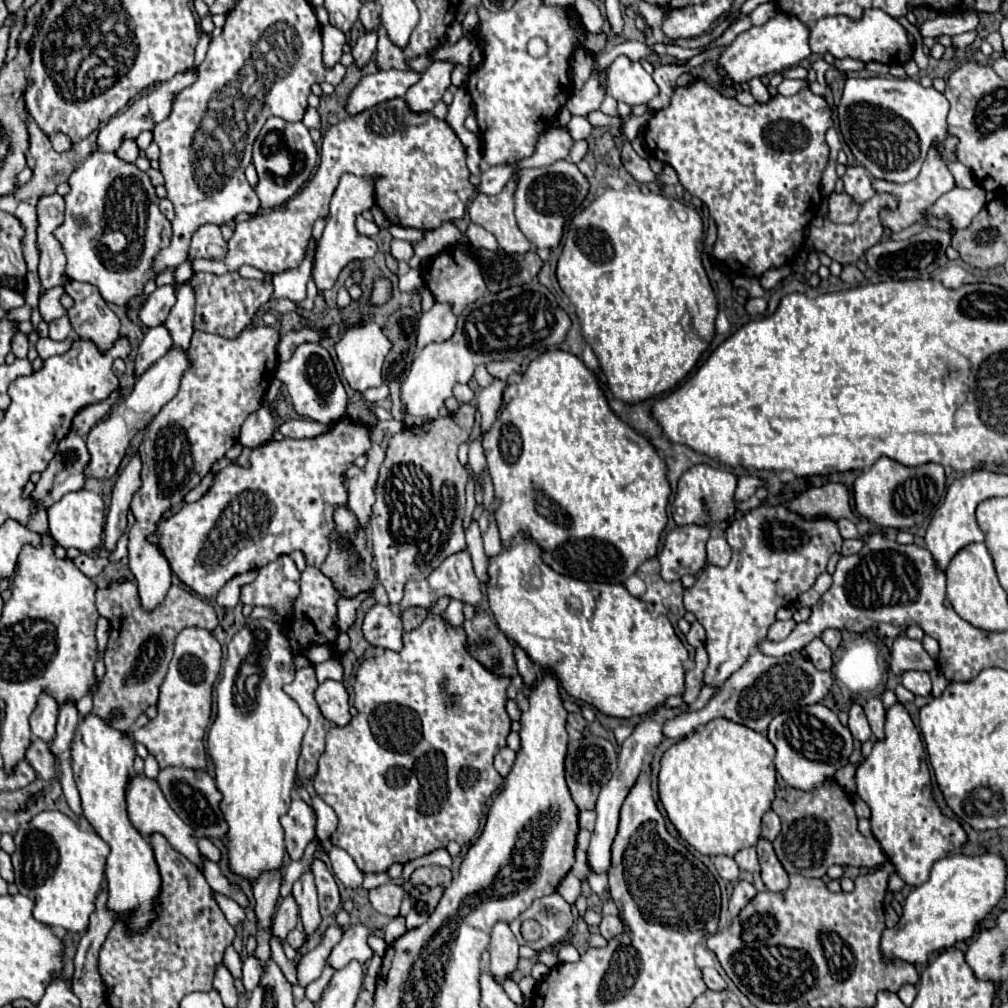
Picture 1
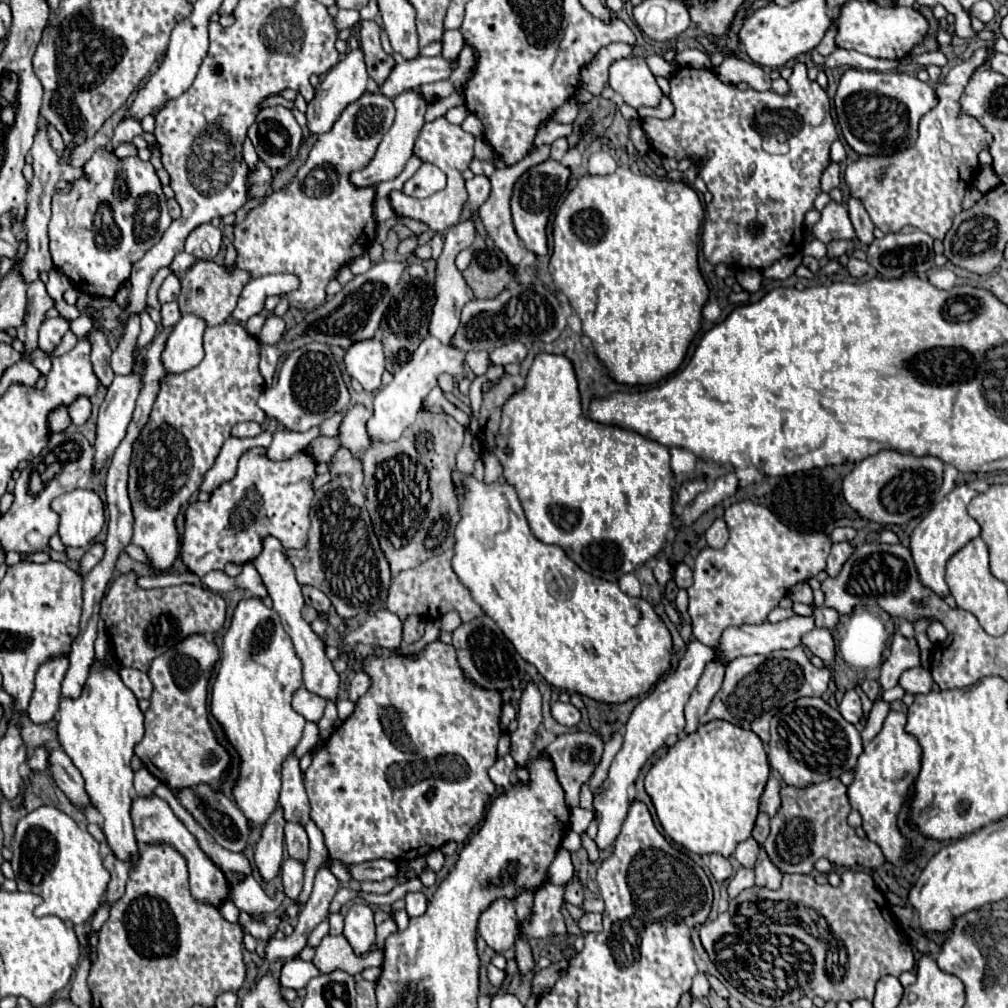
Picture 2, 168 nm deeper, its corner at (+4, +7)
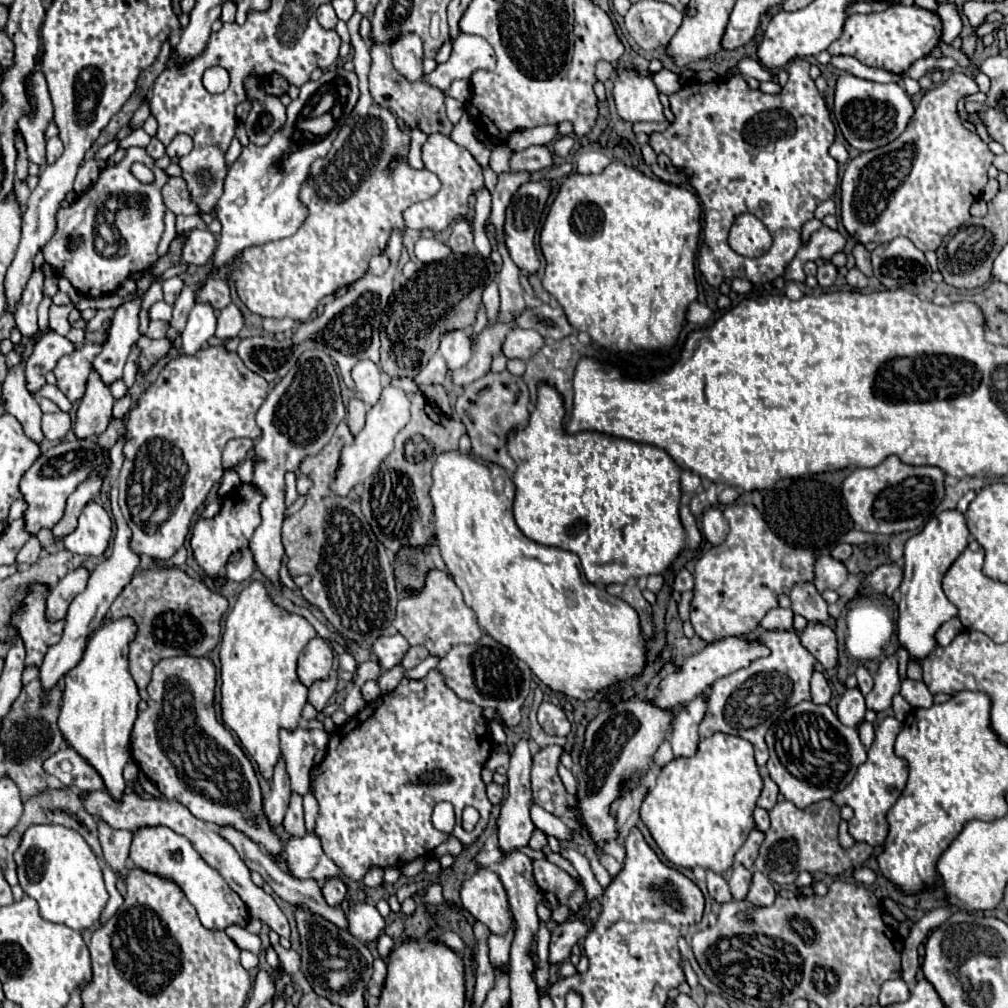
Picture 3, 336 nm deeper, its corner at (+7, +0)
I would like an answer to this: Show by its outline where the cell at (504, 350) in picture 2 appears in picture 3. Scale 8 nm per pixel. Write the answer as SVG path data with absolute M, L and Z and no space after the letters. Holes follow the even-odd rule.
M515 326L507 338L505 338L505 346L503 346L503 354L507 358L521 358L527 360L531 358L539 348L543 348L545 338L537 332L537 330L525 330Z

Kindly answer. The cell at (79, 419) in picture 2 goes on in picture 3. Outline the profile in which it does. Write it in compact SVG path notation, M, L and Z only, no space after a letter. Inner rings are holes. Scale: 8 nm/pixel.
M45 384L45 386L41 388L41 396L43 396L43 398L49 398L49 400L55 402L57 406L61 406L63 412L69 412L69 410L71 410L71 402L65 398L65 394L63 394L57 386Z

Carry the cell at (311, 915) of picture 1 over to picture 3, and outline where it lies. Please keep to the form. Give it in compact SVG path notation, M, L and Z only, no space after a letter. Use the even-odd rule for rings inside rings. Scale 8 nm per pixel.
M293 792L289 800L289 808L283 820L283 826L289 834L303 834L305 832L305 822L303 822L303 796Z

